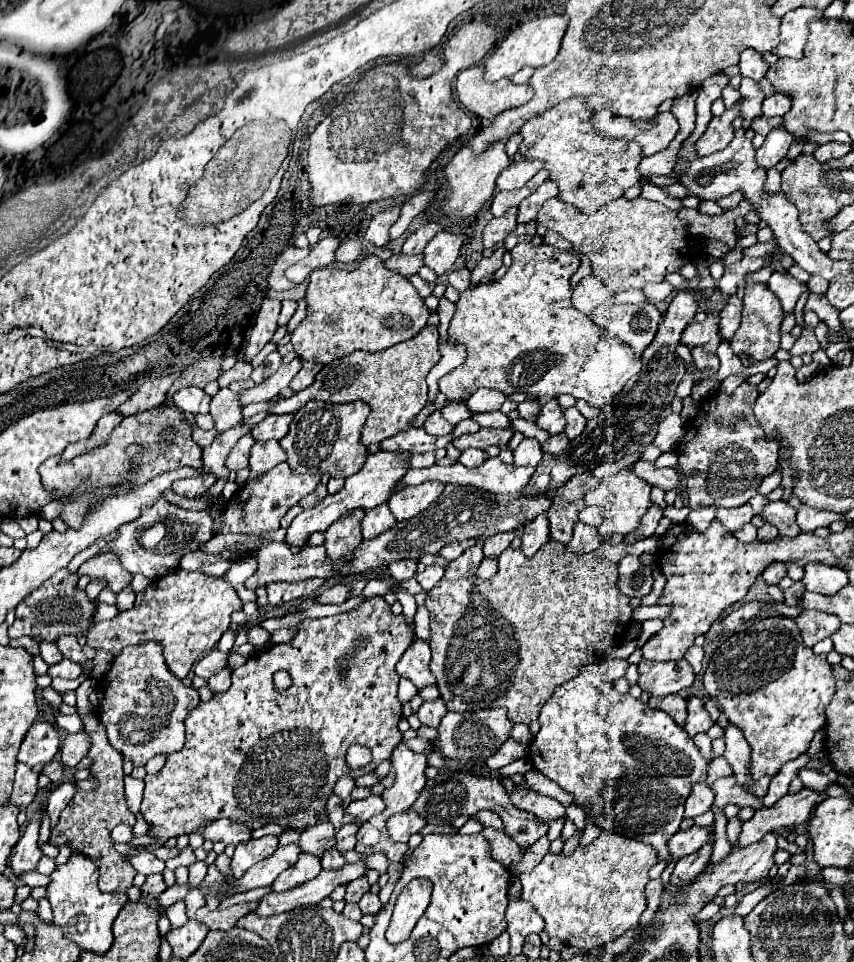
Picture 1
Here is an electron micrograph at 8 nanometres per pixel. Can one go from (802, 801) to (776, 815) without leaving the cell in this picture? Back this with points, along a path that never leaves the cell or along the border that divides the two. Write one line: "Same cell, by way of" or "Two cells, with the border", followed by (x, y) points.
Same cell, by way of (789, 809)

